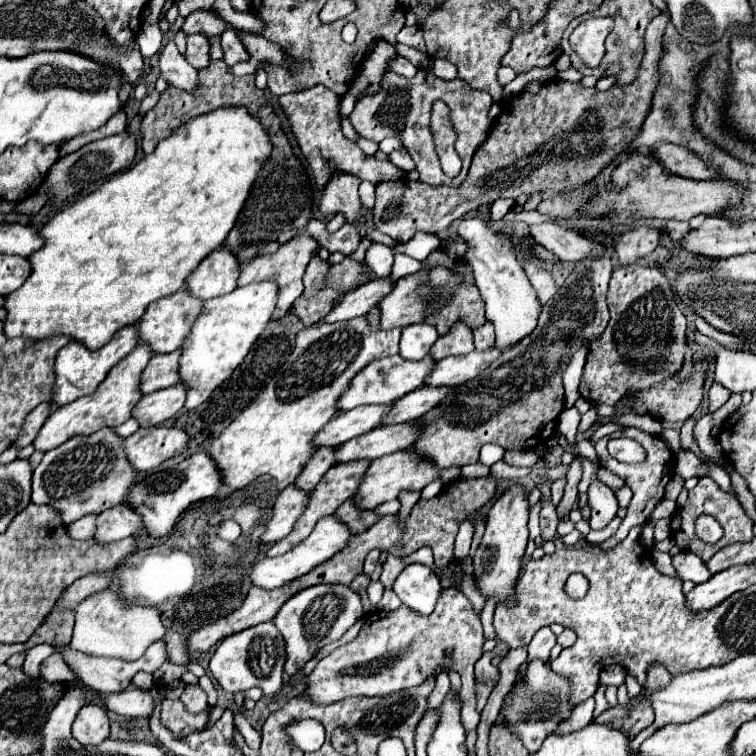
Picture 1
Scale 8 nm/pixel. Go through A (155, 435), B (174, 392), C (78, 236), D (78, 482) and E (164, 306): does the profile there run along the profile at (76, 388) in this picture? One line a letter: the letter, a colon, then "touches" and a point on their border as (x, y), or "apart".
A: apart
B: apart
C: touches (104, 344)
D: apart
E: touches (138, 332)

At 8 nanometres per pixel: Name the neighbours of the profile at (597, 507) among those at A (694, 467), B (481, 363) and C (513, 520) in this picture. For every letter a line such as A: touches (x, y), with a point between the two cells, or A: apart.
A: apart
B: apart
C: apart

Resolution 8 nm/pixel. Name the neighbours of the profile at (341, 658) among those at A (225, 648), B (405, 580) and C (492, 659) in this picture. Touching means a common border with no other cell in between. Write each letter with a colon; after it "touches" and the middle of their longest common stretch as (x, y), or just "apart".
A: apart
B: touches (419, 613)
C: touches (474, 666)

